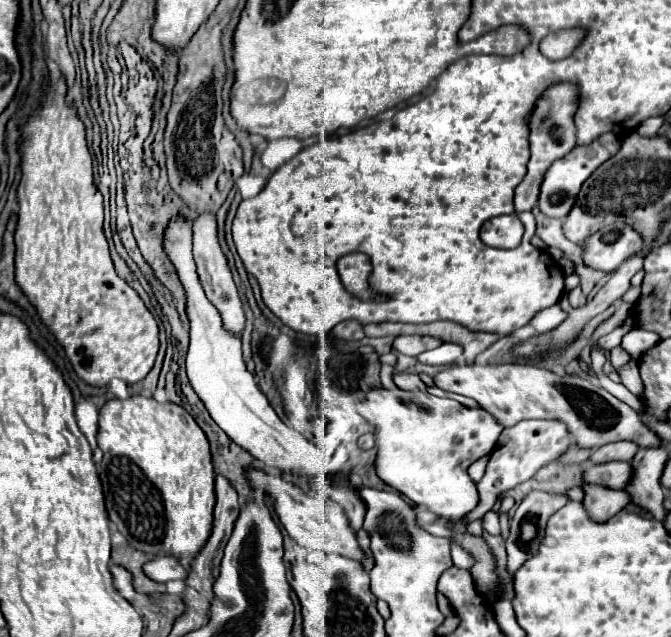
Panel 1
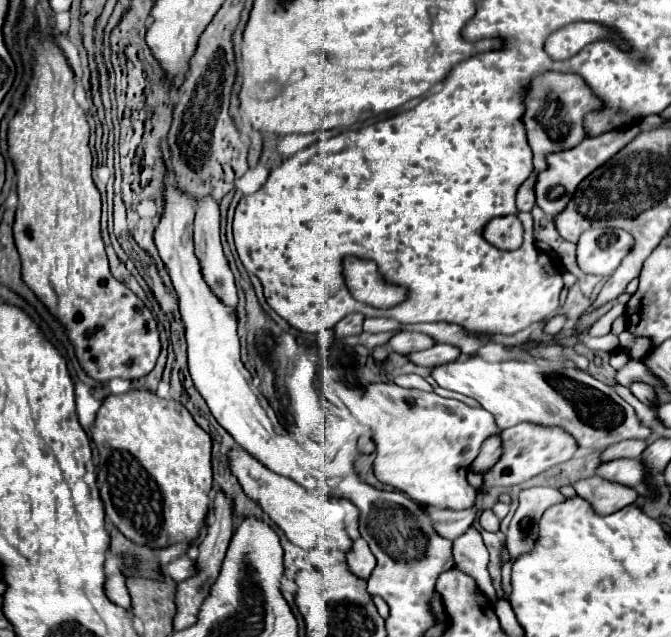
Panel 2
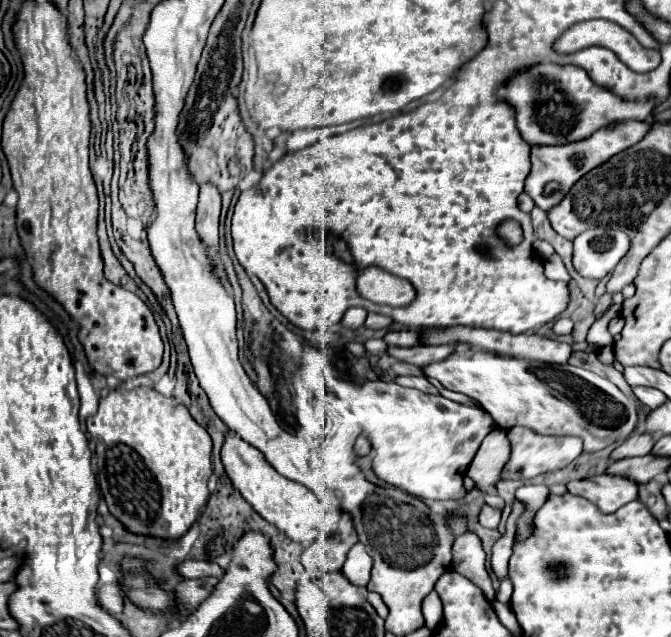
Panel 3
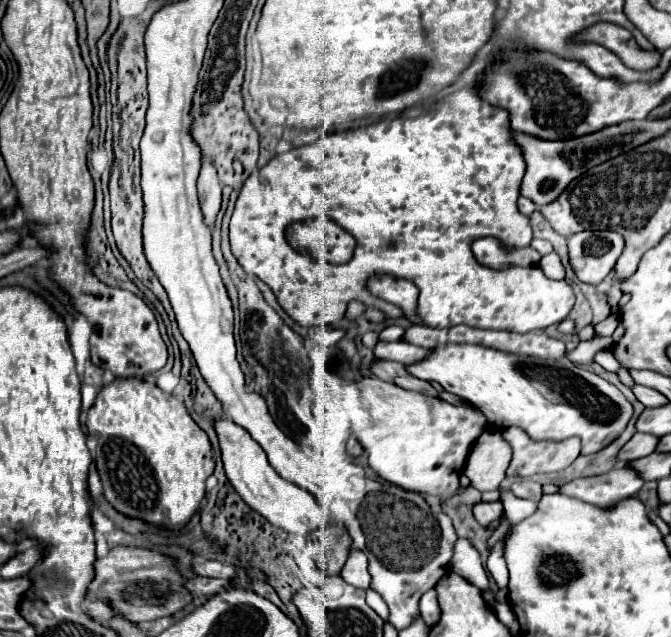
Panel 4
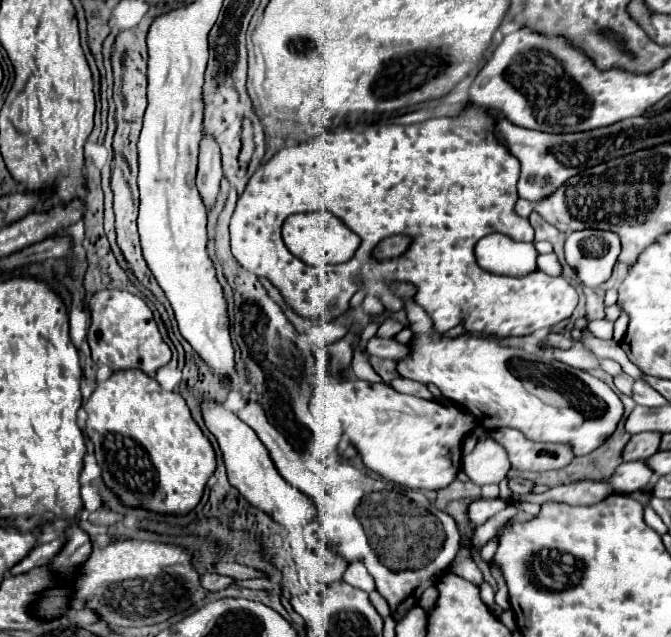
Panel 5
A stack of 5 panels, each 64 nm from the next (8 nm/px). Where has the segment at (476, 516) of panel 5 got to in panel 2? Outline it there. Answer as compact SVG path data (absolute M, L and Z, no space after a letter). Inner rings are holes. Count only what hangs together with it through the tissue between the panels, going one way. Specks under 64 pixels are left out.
M484 510L482 516L478 518L478 522L480 522L480 526L482 526L484 530L488 530L488 532L498 532L500 520L496 518L496 514L494 514L492 510Z

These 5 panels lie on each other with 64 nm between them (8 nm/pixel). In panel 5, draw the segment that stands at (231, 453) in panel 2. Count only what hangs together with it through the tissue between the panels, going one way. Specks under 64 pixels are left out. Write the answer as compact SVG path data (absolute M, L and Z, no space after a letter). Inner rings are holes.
M204 398L200 402L200 410L202 410L202 418L204 418L206 428L218 440L218 446L222 450L224 464L226 464L226 470L228 470L230 484L234 488L238 488L240 494L252 506L270 514L282 526L304 526L306 522L310 522L312 516L316 514L316 508L312 508L312 502L278 474L266 446L260 444L260 438L256 436L256 432L248 424L244 424L234 412L226 410L222 404L218 404L214 400Z

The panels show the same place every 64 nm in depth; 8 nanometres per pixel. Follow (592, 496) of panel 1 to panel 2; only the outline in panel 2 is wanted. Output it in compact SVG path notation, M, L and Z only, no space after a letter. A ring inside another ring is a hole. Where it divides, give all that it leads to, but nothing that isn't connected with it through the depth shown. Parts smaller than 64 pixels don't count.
M592 476L586 480L578 480L572 484L576 494L588 502L592 502L598 514L612 514L638 498L636 488L604 480L600 476Z

